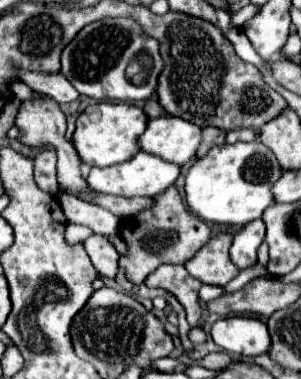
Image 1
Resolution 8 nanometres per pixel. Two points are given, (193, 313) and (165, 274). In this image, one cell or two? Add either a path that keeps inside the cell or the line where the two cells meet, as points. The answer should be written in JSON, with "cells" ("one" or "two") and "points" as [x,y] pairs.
{"cells":"one","points":[[180,292]]}

